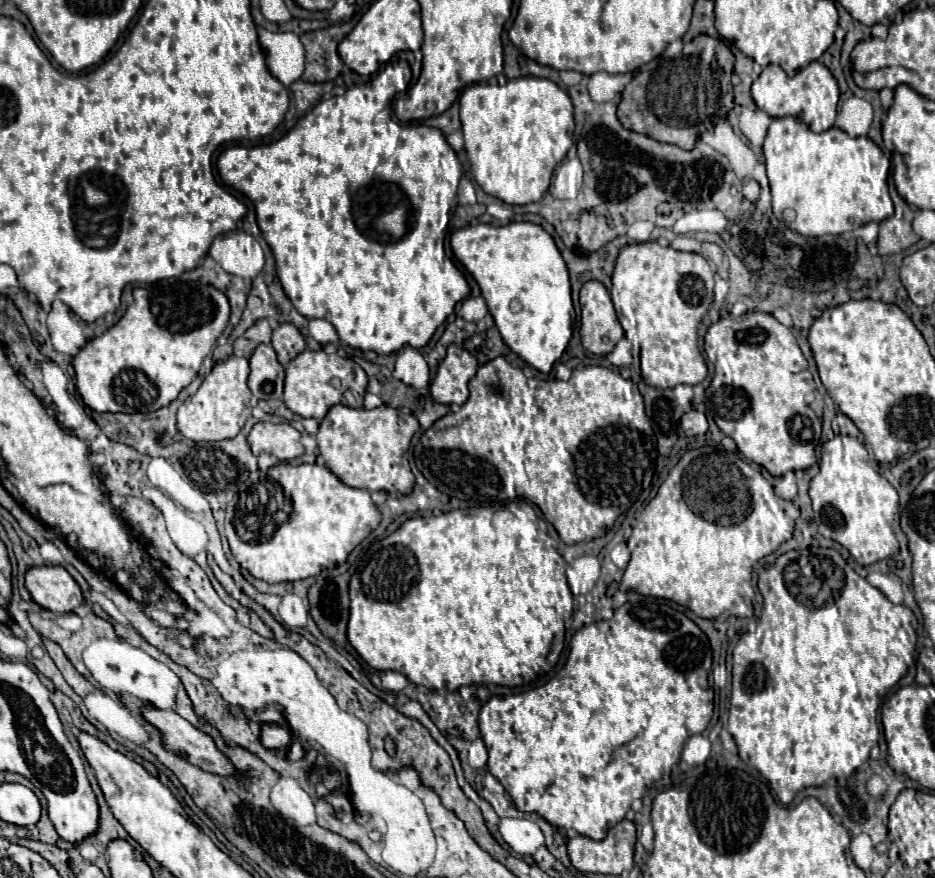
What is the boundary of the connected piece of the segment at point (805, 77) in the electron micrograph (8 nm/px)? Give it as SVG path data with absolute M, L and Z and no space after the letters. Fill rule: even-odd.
M810 62L804 70L800 70L796 76L786 76L780 66L766 66L762 74L754 80L750 88L752 100L760 110L764 110L770 118L782 118L782 116L794 116L800 118L810 126L812 132L824 132L834 126L836 120L836 106L838 106L838 84L830 70L820 62Z

